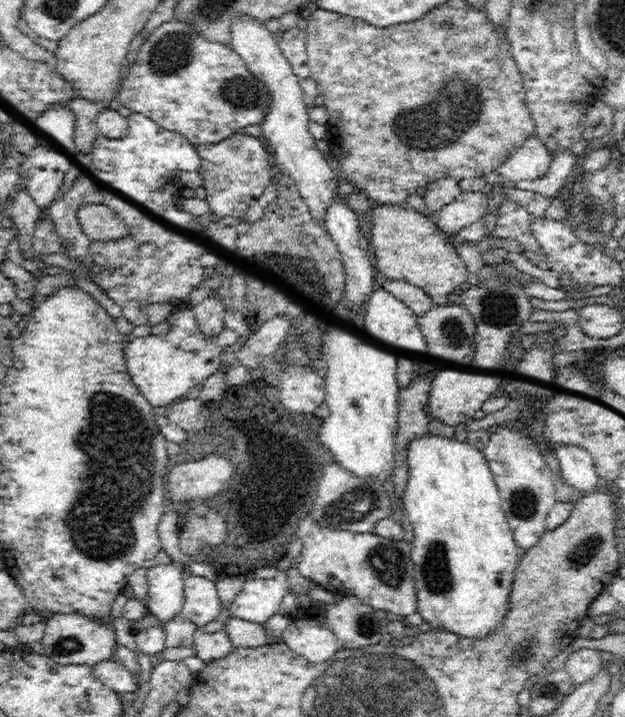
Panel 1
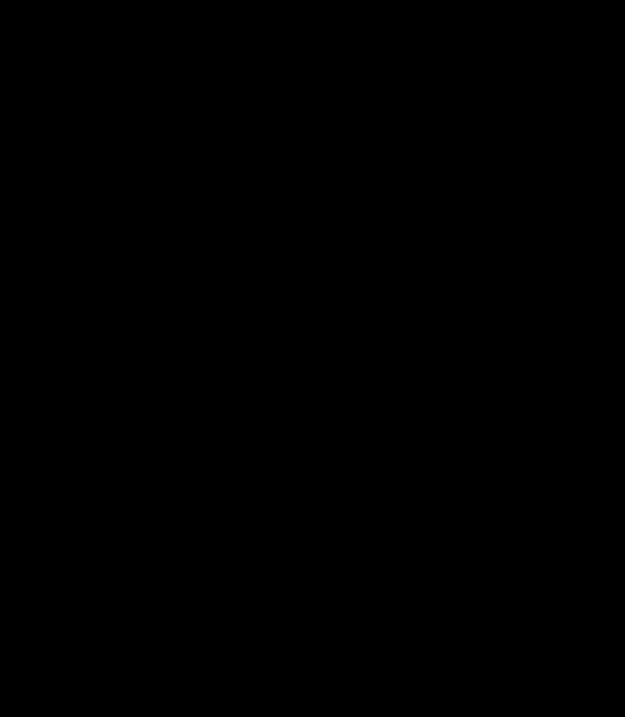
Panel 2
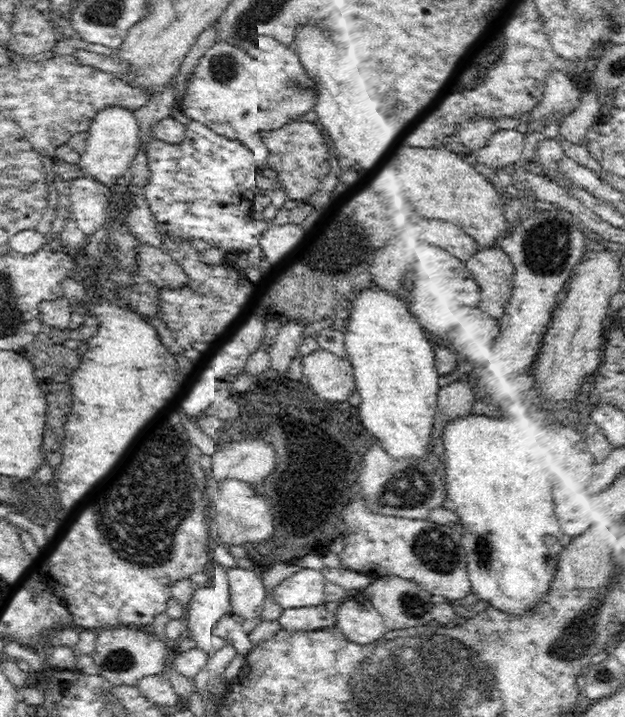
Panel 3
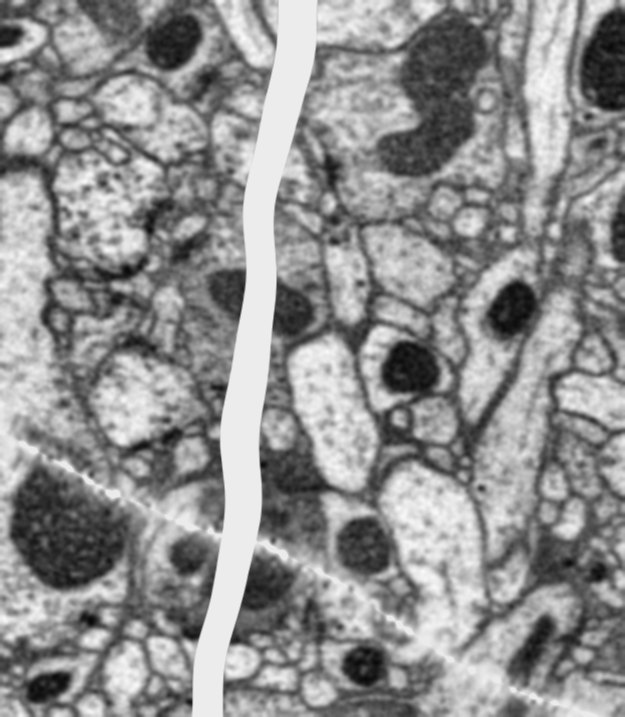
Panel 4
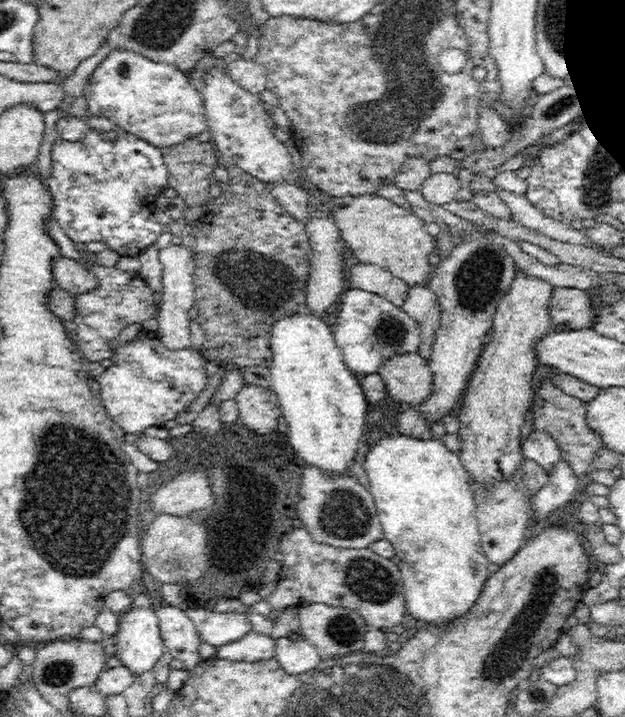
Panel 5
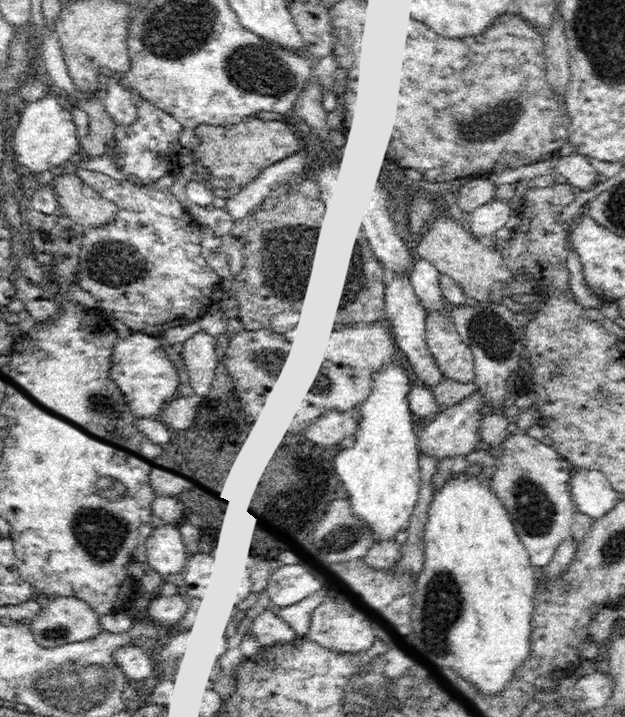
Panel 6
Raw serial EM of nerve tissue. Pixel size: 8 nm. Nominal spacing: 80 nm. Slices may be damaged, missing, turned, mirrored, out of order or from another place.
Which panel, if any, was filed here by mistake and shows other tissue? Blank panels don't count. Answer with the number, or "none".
none

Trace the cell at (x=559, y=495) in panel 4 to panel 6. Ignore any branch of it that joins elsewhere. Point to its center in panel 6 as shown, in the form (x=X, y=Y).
(x=592, y=493)

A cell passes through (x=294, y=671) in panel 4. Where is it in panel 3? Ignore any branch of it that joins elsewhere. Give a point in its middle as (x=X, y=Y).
(x=315, y=618)

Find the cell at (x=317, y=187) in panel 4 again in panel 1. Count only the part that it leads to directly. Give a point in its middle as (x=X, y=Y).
(x=287, y=123)

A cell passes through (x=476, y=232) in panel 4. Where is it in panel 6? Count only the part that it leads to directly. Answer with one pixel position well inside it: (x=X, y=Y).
(x=488, y=219)

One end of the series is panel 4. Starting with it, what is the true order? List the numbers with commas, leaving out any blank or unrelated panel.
4, 5, 3, 1, 6

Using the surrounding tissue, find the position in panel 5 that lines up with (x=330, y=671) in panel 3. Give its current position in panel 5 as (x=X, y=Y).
(x=264, y=704)

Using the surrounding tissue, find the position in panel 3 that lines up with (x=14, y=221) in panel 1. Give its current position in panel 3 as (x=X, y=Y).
(x=61, y=251)

